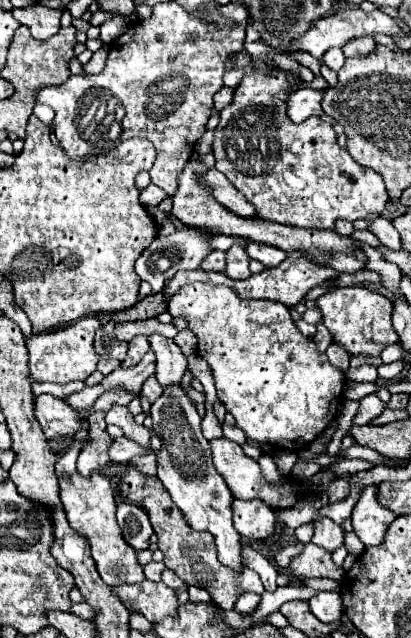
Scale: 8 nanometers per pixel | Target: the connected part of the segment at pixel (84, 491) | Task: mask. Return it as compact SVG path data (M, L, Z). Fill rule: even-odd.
M78 471L68 479L62 473L56 473L60 485L60 499L70 521L70 527L90 541L92 559L96 561L98 573L106 585L126 585L138 583L144 579L144 571L136 561L136 551L128 549L128 543L120 537L120 527L116 525L116 501L114 489L106 477L100 473L92 473L90 477L82 477Z

